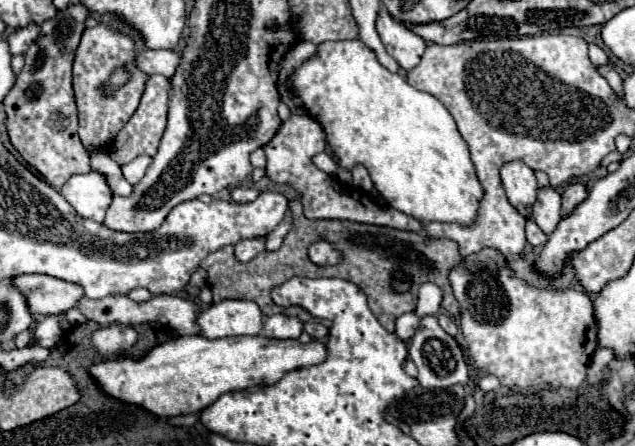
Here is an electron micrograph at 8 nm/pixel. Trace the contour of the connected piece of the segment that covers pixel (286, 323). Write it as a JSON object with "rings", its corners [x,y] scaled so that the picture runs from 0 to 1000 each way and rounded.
{"rings":[[[449,704],[424,709],[414,735],[414,749],[420,758],[439,758],[439,762],[471,758],[474,744],[477,744],[477,722],[468,709],[449,709]]]}

